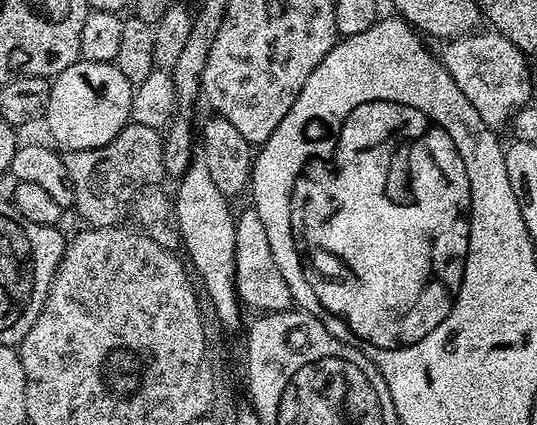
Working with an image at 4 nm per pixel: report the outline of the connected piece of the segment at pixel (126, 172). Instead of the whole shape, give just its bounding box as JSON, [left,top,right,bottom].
[63,122,165,228]

